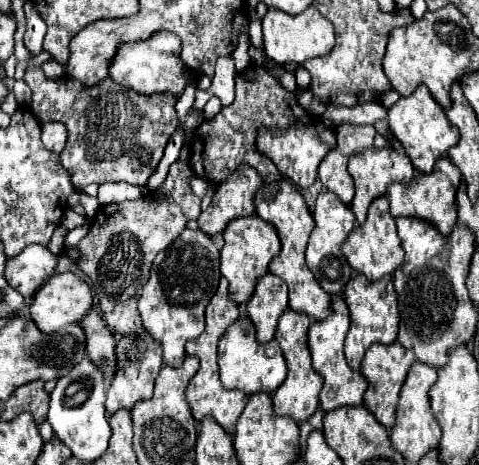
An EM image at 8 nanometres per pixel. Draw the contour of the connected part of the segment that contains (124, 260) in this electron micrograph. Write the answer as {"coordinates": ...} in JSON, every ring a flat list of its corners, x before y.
{"coordinates":[[175,161,165,183,157,191,149,193,149,199,101,207,91,223,89,233,77,245,85,251,85,259,81,259,79,269,91,279,103,319,115,333,125,335,139,329,141,317,137,311,137,299,141,295,141,287,149,279,149,267,155,255,177,239,177,235,187,227,189,219,197,219,201,213,201,199,193,195,187,181,189,175,189,163]]}

